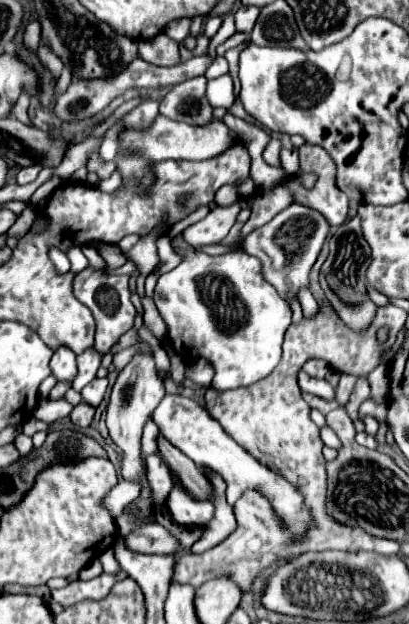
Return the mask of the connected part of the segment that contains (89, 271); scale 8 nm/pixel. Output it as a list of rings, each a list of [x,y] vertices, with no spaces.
[[[86,267],[84,271],[80,271],[74,277],[72,293],[76,295],[76,299],[80,303],[84,303],[92,311],[92,315],[96,319],[96,343],[94,343],[94,349],[98,349],[100,353],[108,353],[112,349],[112,345],[116,345],[116,341],[134,325],[136,309],[134,309],[132,301],[130,301],[128,277],[106,275],[106,269]]]

